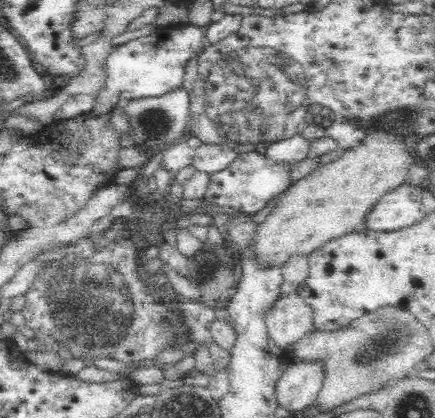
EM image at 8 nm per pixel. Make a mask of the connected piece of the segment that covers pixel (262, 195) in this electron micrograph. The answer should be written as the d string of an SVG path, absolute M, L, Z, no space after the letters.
M247 151L247 154L237 153L233 162L223 170L209 175L205 201L210 202L215 209L233 210L240 216L250 217L261 212L271 200L281 196L293 184L291 170L296 162L283 162L267 156L263 151Z

